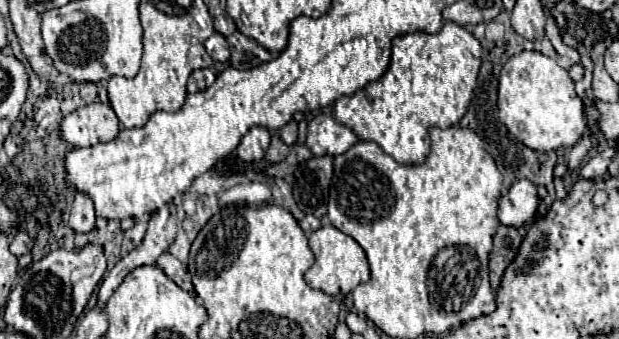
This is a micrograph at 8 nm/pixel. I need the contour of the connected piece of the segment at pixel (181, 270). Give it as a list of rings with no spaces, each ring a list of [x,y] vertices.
[[[168,251],[166,253],[162,253],[160,257],[158,257],[158,263],[156,263],[178,287],[182,287],[184,291],[188,291],[190,295],[194,295],[196,297],[196,293],[194,293],[194,285],[192,285],[192,279],[190,279],[190,273],[186,271],[186,267],[176,259],[176,257],[172,257]]]

